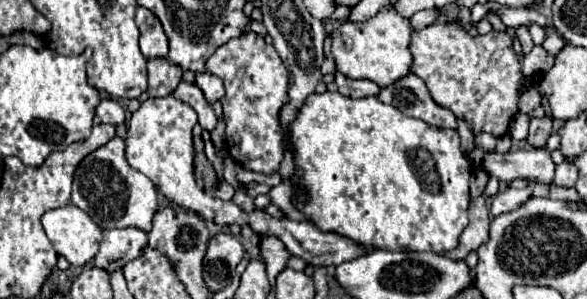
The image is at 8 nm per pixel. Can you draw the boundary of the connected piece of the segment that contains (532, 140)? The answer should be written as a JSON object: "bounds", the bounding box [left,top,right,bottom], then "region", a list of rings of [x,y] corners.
{"bounds":[527,117,551,147],"region":[[[549,117],[531,119],[529,135],[527,135],[527,143],[531,147],[543,147],[547,143],[547,137],[549,135],[551,135],[551,119]]]}

